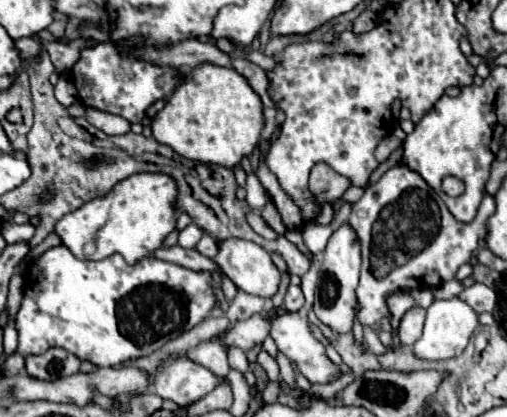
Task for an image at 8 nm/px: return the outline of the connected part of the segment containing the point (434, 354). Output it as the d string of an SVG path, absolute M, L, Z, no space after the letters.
M457 295L451 299L435 299L427 309L427 321L421 339L413 345L413 351L421 359L451 359L463 353L473 331L479 327L479 315Z

